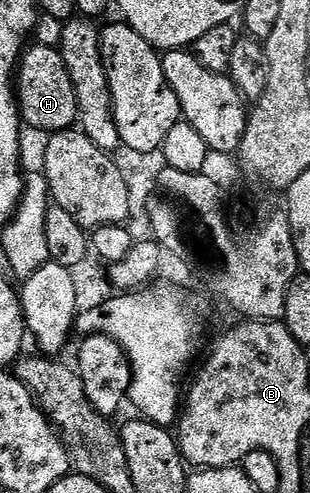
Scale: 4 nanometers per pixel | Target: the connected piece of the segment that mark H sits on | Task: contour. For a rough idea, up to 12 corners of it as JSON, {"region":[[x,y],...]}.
{"region":[[57,45],[33,46],[16,71],[29,129],[78,122],[76,88]]}

